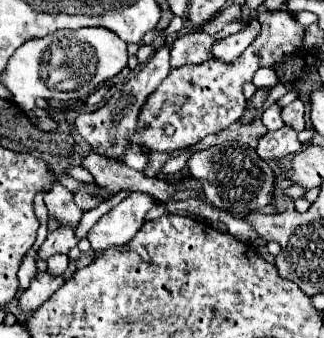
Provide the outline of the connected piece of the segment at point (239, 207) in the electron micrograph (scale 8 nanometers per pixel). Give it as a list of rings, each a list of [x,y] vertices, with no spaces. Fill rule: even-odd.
[[[239,141],[213,145],[205,151],[193,153],[187,161],[187,169],[191,177],[197,177],[201,181],[207,201],[217,209],[225,209],[233,215],[245,215],[269,205],[271,201],[275,179],[273,169],[261,157],[257,157],[255,149],[249,149],[249,145],[243,145]]]

